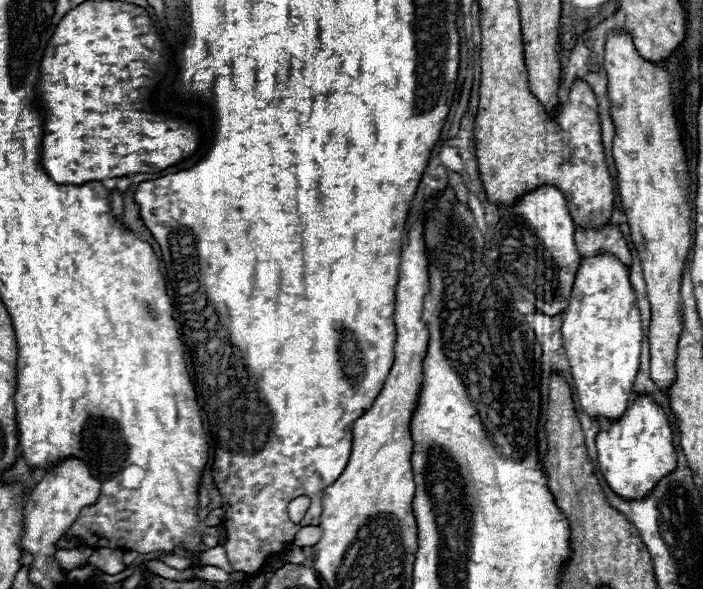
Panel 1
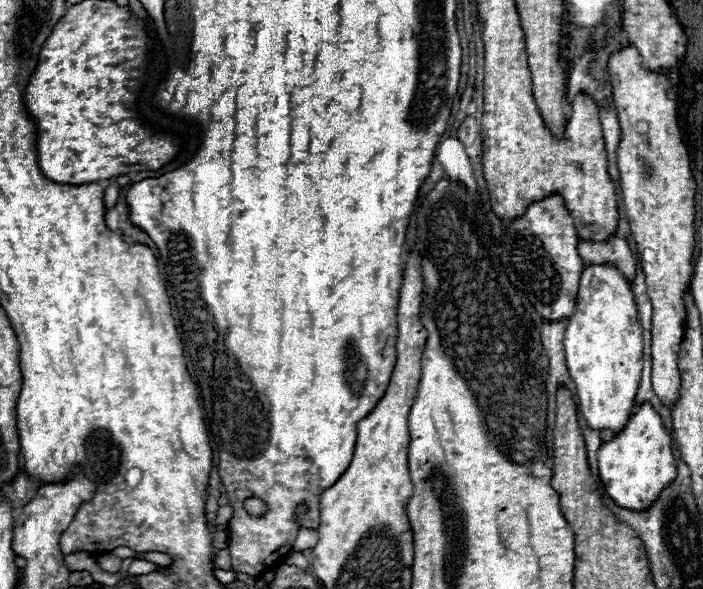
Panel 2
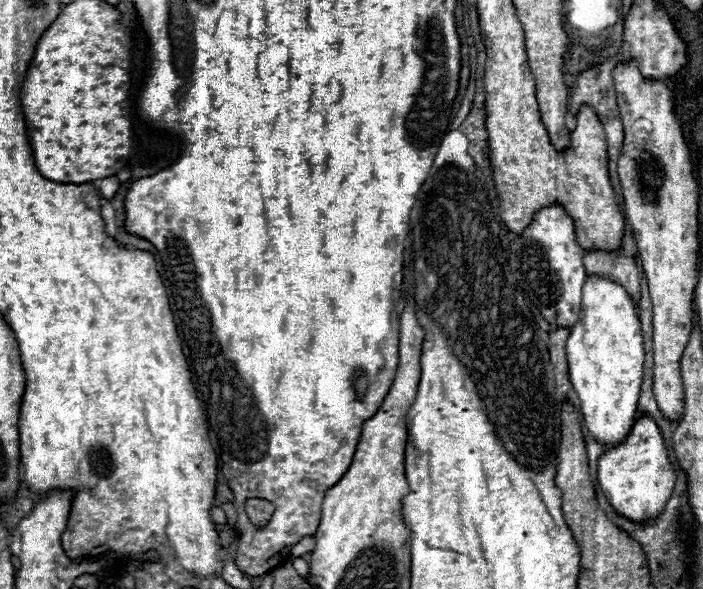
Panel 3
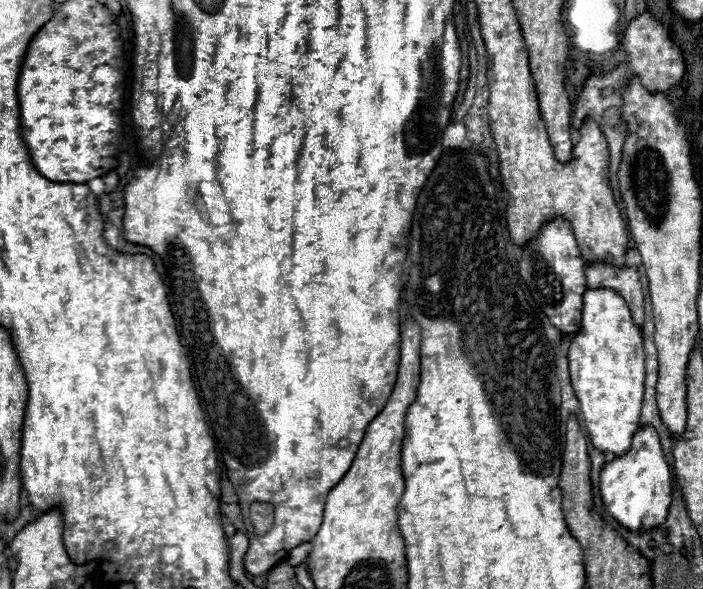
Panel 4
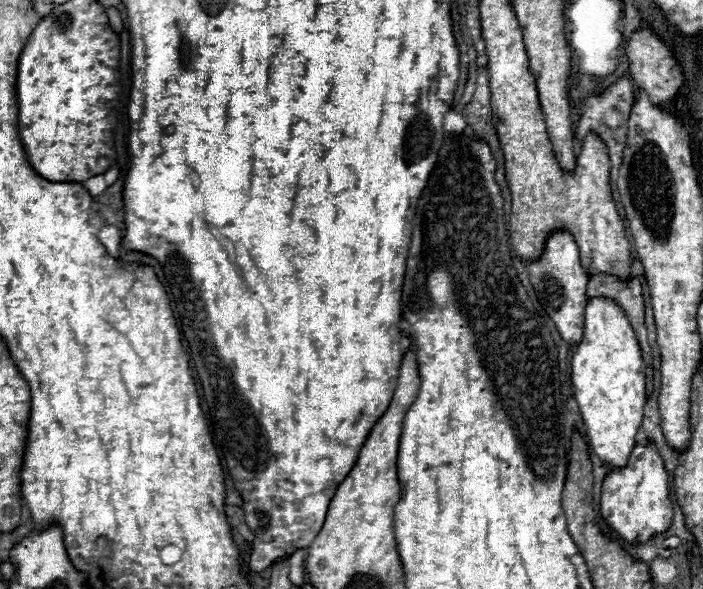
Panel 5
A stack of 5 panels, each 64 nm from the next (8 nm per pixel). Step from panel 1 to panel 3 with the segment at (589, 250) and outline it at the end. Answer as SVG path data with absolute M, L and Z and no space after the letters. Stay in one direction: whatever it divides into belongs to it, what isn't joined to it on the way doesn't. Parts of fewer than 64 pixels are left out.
M624 250L616 254L606 254L606 252L590 252L584 256L584 270L586 274L598 274L606 276L620 286L626 288L630 294L636 310L640 306L640 278L638 278L638 264L630 258L626 258Z

